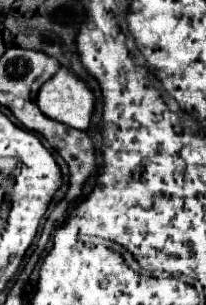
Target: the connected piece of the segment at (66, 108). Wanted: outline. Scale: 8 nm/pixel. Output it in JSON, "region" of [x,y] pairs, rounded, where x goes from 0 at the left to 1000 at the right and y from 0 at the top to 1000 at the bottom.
{"region":[[[301,220],[204,279],[175,338],[243,390],[369,423],[427,423],[466,357],[466,311],[359,233]]]}

